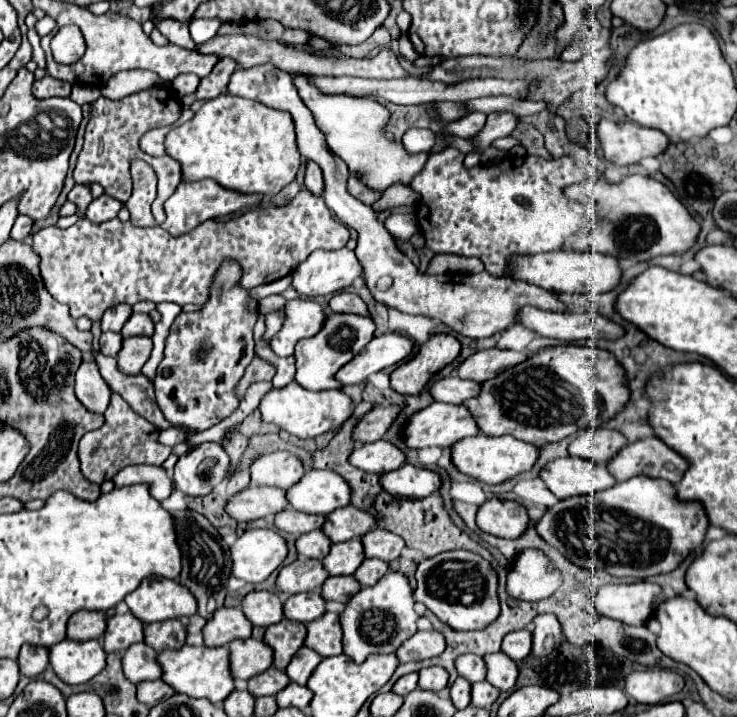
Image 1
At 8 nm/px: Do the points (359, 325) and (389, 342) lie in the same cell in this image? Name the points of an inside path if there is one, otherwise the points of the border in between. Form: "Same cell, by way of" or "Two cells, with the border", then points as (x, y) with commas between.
Two cells, with the border (342, 387), (342, 385), (334, 381), (334, 375), (338, 373), (339, 368), (347, 365), (359, 352), (362, 352), (374, 336)

